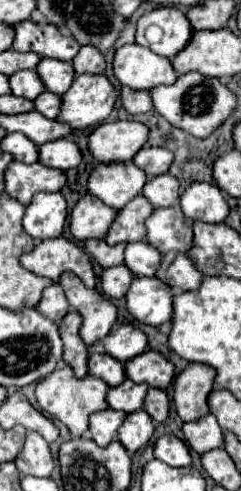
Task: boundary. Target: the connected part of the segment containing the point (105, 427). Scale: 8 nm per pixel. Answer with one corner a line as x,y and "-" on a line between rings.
115,409
93,413
89,417
89,431
93,435
93,441
97,441
99,447
109,445
117,437
117,431
125,421
125,417
127,417
125,411
115,411

